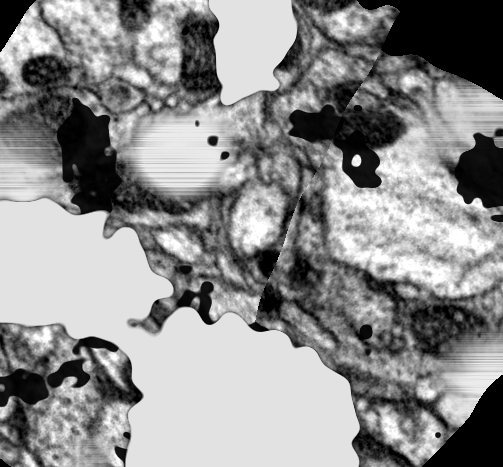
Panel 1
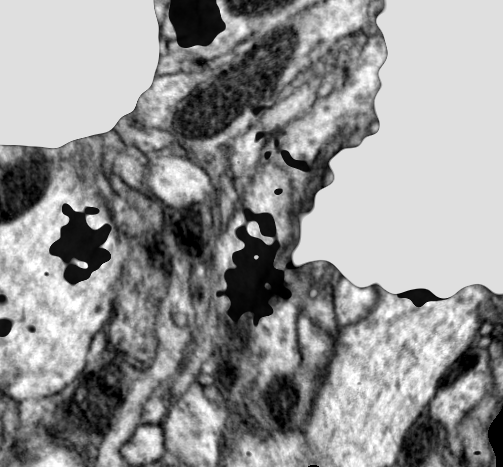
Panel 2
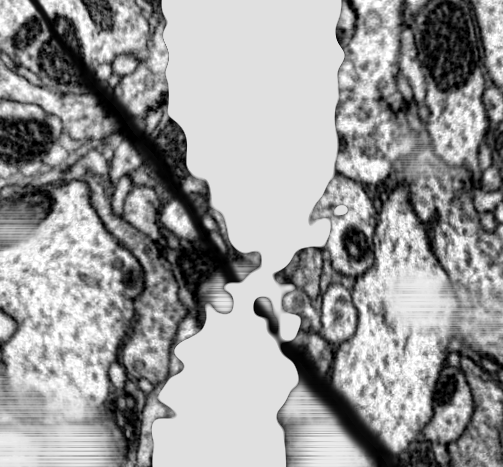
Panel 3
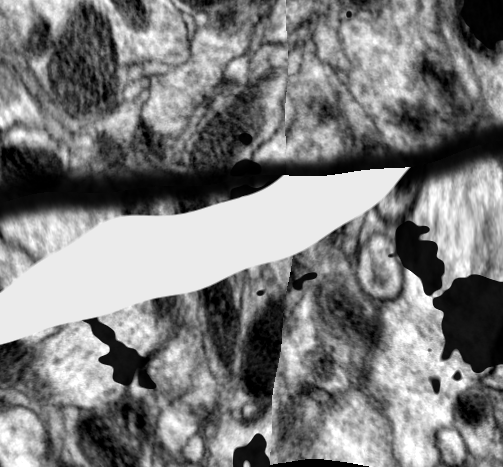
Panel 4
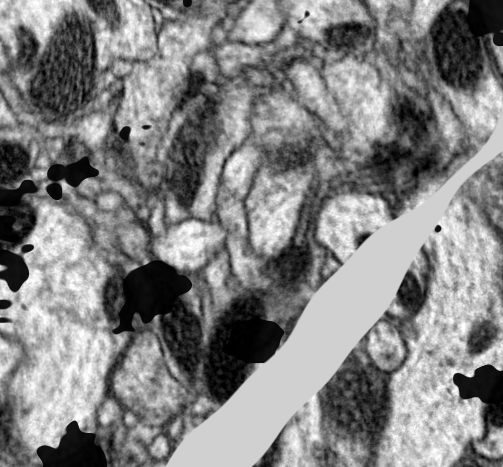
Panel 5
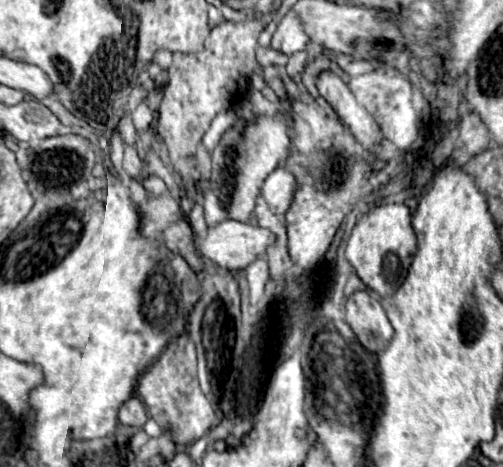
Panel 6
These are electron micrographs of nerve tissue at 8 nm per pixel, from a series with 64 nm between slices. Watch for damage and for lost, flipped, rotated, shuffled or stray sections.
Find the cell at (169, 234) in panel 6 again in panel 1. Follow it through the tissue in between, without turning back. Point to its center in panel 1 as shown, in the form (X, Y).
(278, 162)

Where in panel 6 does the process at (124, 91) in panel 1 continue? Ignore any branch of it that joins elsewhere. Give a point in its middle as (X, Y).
(162, 59)

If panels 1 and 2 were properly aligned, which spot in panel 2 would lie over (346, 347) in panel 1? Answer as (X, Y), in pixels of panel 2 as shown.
(172, 332)

